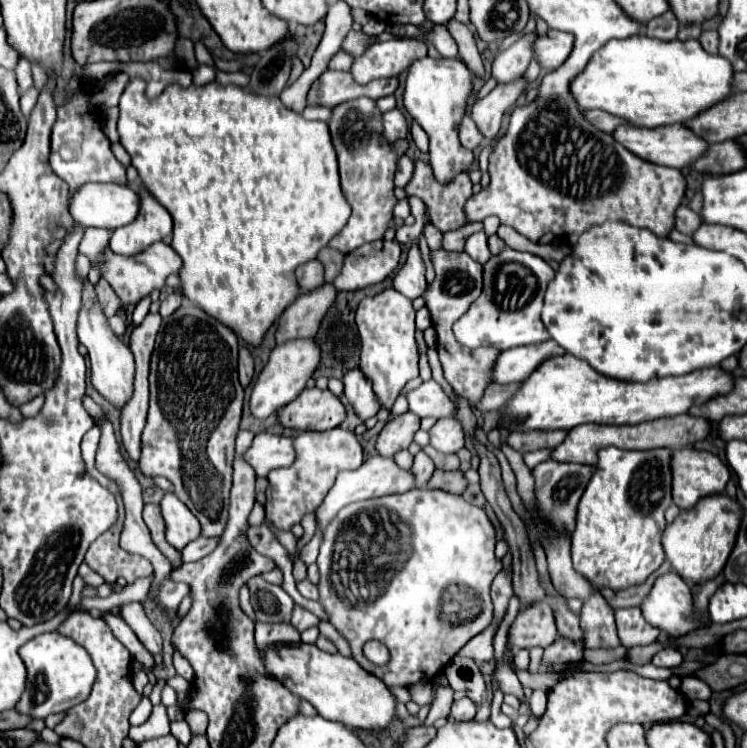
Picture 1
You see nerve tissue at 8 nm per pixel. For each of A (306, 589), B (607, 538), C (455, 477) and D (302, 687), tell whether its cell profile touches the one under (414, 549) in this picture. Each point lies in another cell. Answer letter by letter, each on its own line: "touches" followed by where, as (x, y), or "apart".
A: touches (319, 592)
B: apart
C: touches (444, 490)
D: touches (370, 672)

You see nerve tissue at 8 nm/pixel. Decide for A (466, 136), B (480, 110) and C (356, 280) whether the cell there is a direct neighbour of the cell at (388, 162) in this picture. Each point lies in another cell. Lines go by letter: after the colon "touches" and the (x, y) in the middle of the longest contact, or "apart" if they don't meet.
A: apart
B: apart
C: touches (363, 245)

